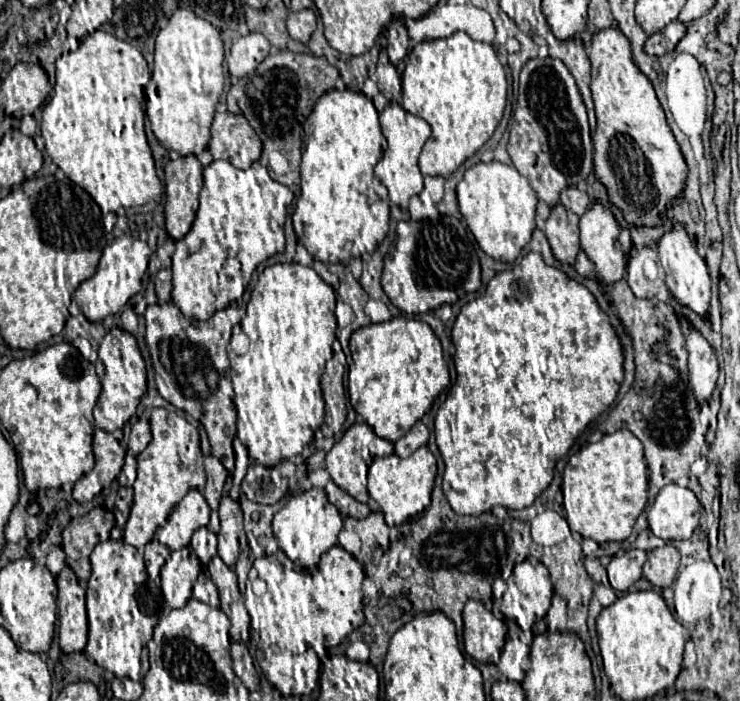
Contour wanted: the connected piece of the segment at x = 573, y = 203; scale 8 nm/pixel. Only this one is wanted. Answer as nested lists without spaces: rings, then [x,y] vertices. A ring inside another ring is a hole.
[[[566,187],[560,191],[560,201],[564,203],[564,207],[568,207],[572,213],[576,215],[584,215],[584,211],[588,209],[588,195],[584,191],[580,191],[578,187]]]

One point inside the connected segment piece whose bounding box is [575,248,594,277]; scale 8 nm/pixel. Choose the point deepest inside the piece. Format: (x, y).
(583, 265)

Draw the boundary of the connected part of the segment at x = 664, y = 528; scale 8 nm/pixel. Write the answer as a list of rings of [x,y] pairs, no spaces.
[[[668,485],[658,493],[654,505],[648,511],[650,531],[664,539],[690,539],[698,527],[702,515],[702,505],[690,489]]]

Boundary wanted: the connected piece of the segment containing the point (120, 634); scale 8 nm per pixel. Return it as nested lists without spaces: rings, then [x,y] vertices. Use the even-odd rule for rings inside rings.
[[[108,539],[98,543],[90,561],[92,575],[86,591],[88,645],[84,647],[84,653],[116,677],[128,675],[134,681],[142,681],[150,667],[147,644],[153,636],[154,621],[164,609],[162,591],[148,579],[142,553],[124,541]],[[146,579],[148,583],[144,583]]]

